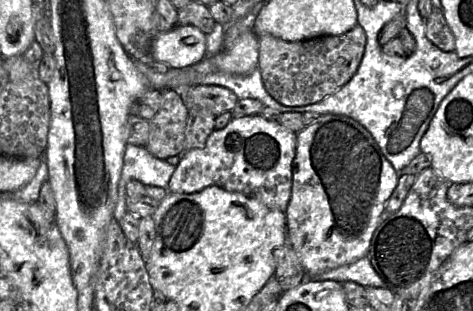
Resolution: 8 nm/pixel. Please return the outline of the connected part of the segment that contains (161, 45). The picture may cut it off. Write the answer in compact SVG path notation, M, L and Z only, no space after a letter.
M177 25L168 31L158 32L155 35L150 53L153 60L163 62L170 68L190 67L206 57L206 36L195 26Z

